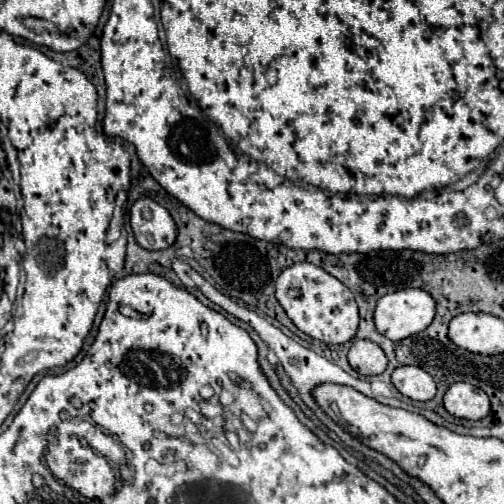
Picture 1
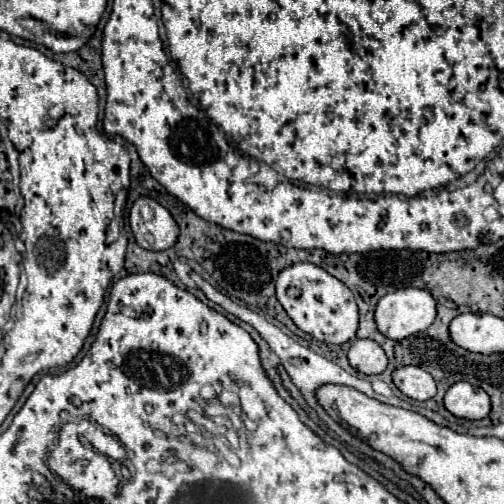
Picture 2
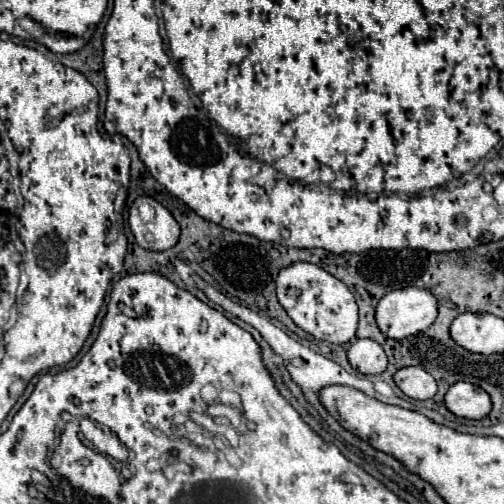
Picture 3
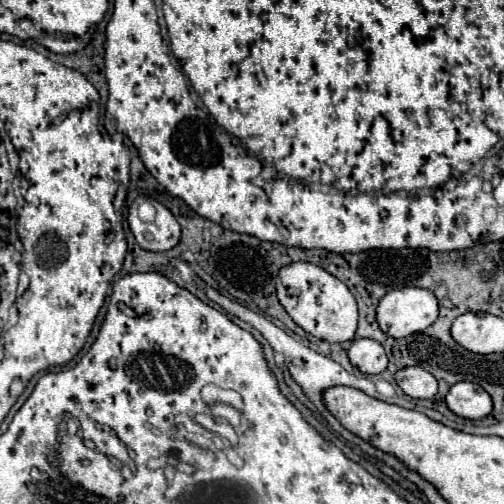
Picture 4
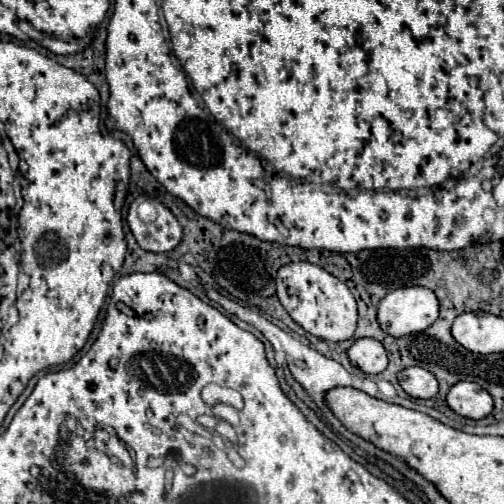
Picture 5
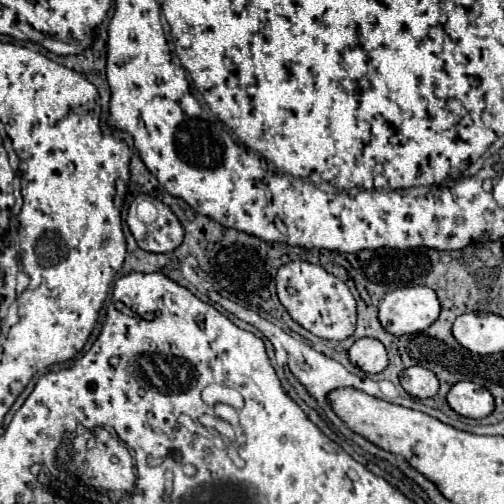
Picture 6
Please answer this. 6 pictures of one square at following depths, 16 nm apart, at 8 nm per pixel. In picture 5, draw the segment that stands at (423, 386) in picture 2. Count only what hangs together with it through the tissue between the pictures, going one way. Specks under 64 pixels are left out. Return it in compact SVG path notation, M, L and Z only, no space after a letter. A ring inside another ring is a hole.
M420 366L402 370L398 374L398 380L400 380L400 386L406 390L406 394L412 398L434 398L438 392L436 376Z

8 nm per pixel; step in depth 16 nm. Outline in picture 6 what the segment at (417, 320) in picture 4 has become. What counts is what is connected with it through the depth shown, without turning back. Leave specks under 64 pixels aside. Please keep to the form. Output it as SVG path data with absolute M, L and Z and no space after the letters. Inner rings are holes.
M428 286L400 288L380 302L380 324L386 332L402 336L426 330L440 316L440 300Z

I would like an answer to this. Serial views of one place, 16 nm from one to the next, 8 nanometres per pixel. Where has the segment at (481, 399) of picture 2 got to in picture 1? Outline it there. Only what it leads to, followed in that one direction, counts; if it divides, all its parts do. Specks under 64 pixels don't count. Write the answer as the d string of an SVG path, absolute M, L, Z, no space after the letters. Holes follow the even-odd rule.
M456 382L444 394L444 408L456 418L482 420L490 414L490 398L468 382Z

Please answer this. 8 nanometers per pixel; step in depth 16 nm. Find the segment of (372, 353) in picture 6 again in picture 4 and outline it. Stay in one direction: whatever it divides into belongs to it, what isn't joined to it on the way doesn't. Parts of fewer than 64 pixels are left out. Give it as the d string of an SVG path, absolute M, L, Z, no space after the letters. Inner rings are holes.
M372 338L354 340L354 344L348 350L348 358L352 366L364 374L380 374L388 366L388 358L382 344Z

